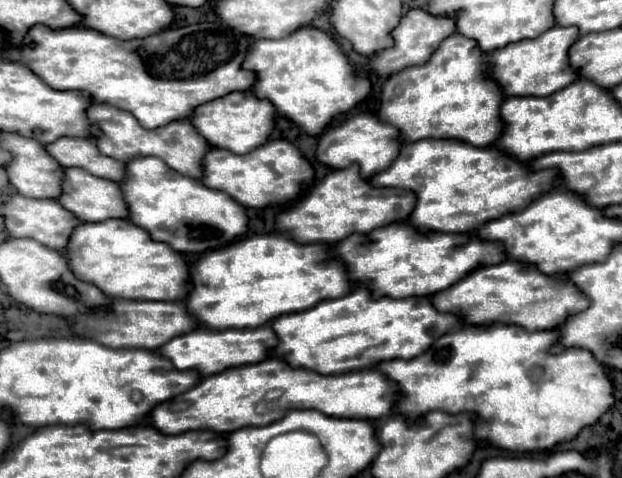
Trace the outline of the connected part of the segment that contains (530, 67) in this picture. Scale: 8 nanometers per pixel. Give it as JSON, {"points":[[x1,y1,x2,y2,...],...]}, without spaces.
{"points":[[552,27,534,39,522,39,496,49,488,55,490,75,500,83,504,95,552,95,578,79,578,71,570,67,568,51,578,41,580,31,576,27]]}

